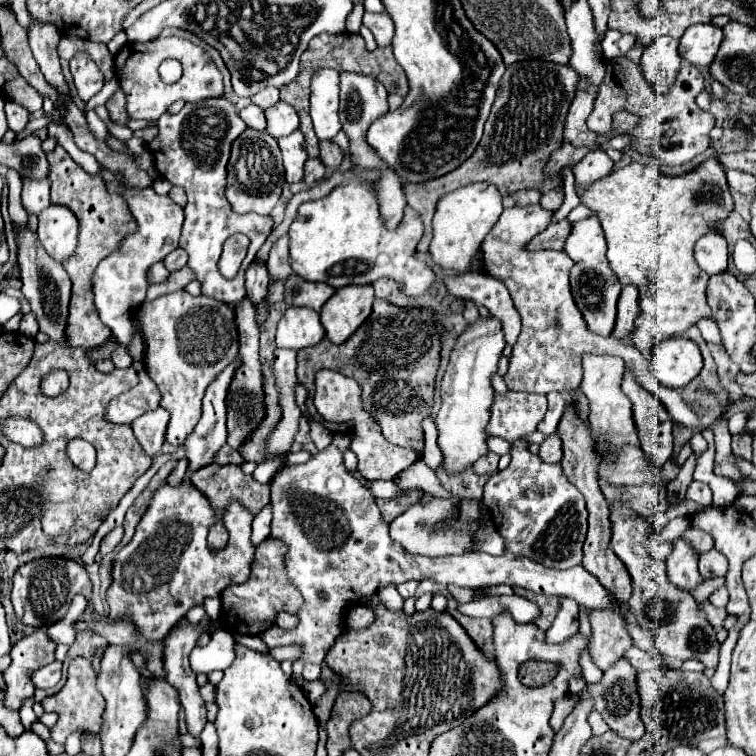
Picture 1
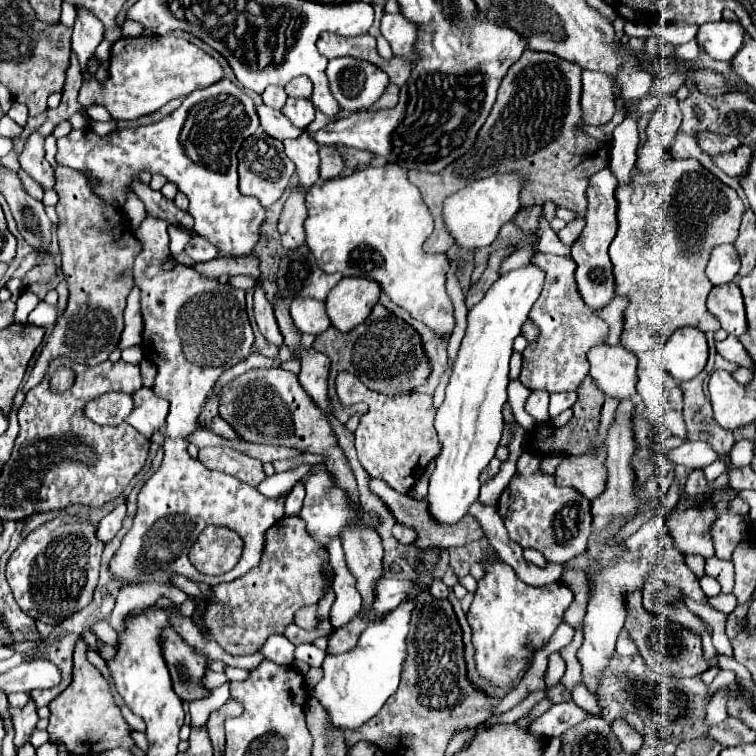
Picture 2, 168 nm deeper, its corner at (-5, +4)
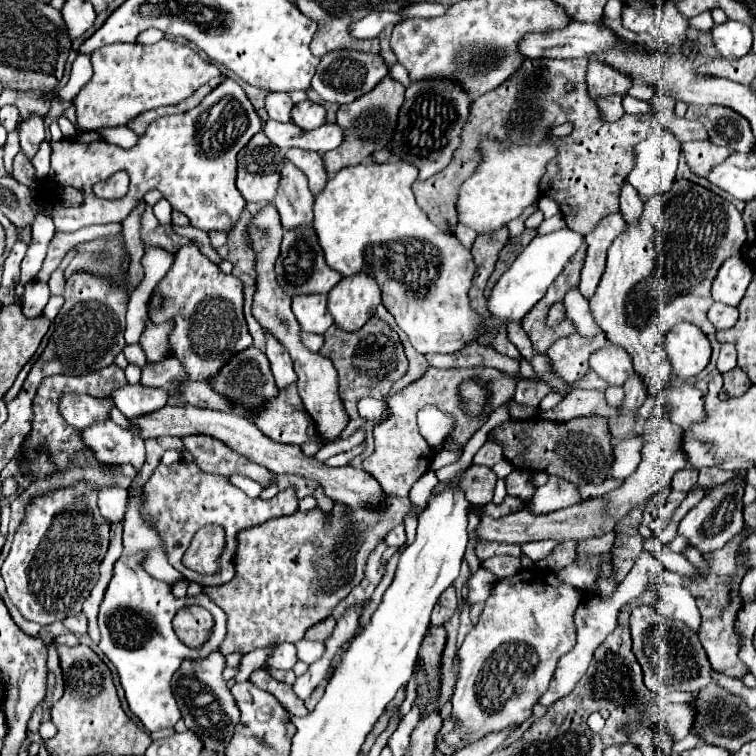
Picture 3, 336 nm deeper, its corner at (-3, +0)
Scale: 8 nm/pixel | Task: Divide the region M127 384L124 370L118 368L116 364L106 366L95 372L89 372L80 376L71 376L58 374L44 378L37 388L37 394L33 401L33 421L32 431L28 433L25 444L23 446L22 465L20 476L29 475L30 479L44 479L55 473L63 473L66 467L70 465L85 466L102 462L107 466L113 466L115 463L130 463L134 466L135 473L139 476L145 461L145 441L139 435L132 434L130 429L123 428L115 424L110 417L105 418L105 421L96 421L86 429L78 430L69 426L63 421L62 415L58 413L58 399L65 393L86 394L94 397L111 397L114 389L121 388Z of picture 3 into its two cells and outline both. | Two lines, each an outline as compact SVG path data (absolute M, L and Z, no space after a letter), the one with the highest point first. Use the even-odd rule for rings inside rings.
M116 364L106 366L95 372L80 376L58 374L44 378L37 388L33 401L32 431L28 433L23 446L20 476L29 475L30 479L44 479L55 473L63 473L70 465L85 466L97 463L94 453L82 442L80 430L74 429L63 421L58 413L58 399L65 393L86 394L94 397L111 397L114 389L127 384L124 370Z
M110 417L80 430L82 442L94 453L98 462L107 466L130 463L139 476L145 461L145 441L130 429L115 424Z

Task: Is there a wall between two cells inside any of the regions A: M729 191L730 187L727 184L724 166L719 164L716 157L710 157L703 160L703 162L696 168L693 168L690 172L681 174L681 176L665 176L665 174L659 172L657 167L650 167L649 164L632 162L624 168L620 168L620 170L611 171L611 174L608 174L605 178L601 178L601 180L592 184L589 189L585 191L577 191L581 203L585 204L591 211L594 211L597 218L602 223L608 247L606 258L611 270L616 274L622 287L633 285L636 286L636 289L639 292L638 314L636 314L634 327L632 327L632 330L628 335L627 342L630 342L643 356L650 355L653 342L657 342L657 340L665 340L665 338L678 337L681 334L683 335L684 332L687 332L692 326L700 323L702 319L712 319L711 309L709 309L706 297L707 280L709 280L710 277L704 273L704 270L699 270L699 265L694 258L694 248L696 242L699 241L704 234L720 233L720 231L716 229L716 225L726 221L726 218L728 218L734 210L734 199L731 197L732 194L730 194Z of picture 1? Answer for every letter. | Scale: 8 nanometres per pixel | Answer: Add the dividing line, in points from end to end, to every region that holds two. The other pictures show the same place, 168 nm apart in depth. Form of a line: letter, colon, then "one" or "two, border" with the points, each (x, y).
A: one

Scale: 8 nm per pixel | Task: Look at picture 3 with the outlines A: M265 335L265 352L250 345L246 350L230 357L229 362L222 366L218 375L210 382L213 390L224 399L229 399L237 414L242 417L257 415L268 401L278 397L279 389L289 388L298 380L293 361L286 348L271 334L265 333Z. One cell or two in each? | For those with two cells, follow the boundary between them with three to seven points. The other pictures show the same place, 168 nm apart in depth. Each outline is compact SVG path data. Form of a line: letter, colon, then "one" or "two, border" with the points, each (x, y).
A: two, border (265, 352), (275, 385), (278, 389)

